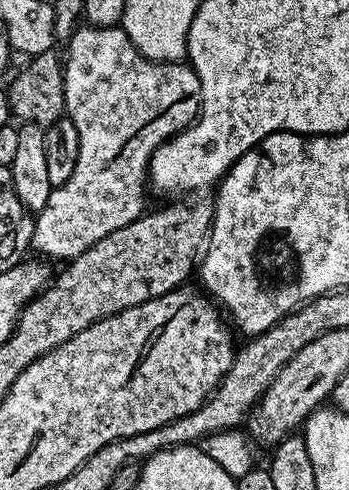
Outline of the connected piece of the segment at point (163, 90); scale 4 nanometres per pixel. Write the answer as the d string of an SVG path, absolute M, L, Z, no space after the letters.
M81 25L72 34L72 39L66 44L68 50L68 58L63 59L64 63L64 109L67 117L72 119L74 128L78 128L78 164L74 164L74 172L70 175L70 180L66 180L66 184L55 187L50 192L50 200L46 200L46 208L42 208L35 215L34 229L32 232L31 249L37 250L37 255L43 256L45 259L64 258L63 260L71 260L78 257L82 252L86 252L94 244L98 244L98 240L102 240L102 236L110 236L110 232L118 232L118 228L126 228L126 224L130 224L135 218L145 213L144 206L144 186L149 185L148 180L148 162L152 158L152 153L162 145L163 142L173 138L175 134L180 133L189 126L190 123L200 113L200 101L202 100L202 84L200 77L192 71L191 65L184 62L155 62L149 58L143 58L134 48L134 44L126 36L126 32L120 26L111 26L110 28L102 28L101 26Z

